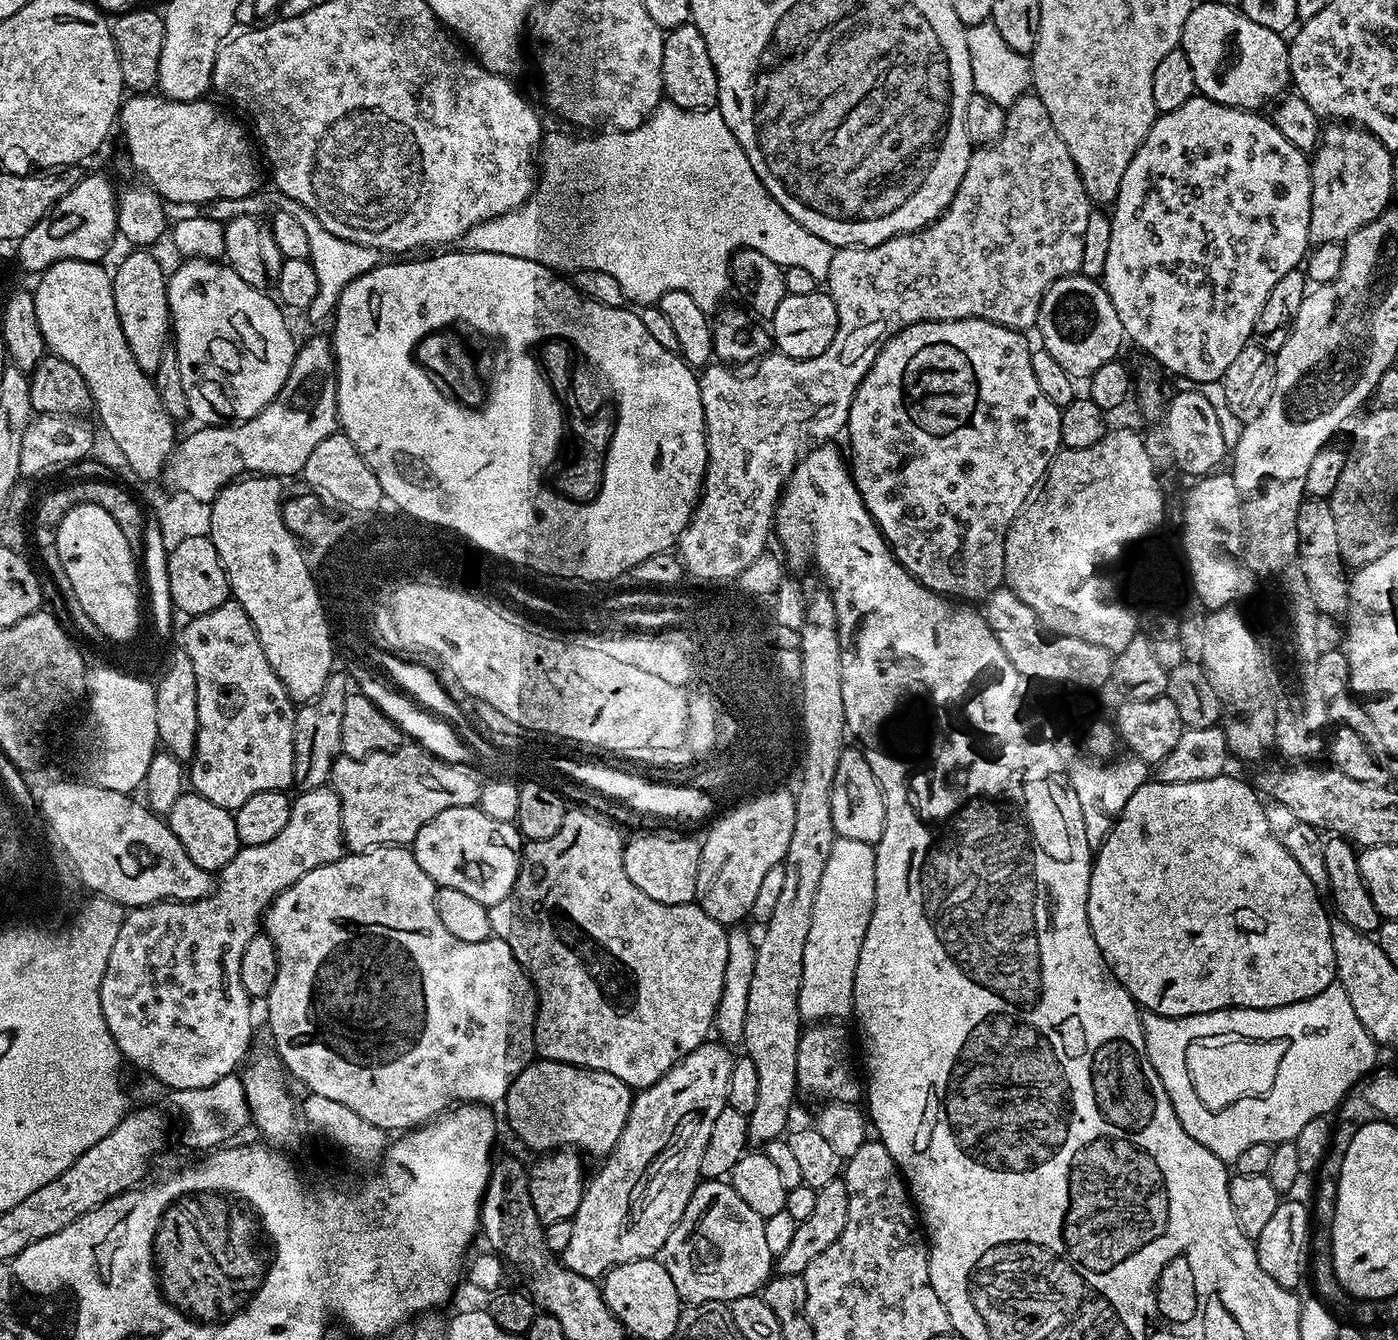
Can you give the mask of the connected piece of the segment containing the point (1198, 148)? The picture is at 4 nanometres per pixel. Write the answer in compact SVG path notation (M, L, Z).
M1199 94L1191 96L1178 110L1161 112L1150 126L1142 146L1130 158L1126 174L1122 174L1122 186L1111 209L1110 248L1102 283L1118 312L1122 330L1129 341L1133 340L1148 356L1153 356L1164 368L1176 376L1193 380L1196 386L1220 380L1226 374L1230 362L1251 341L1254 322L1266 303L1266 294L1274 290L1278 278L1300 268L1310 252L1310 194L1312 193L1312 170L1305 153L1297 150L1272 125L1267 115L1247 108L1227 108Z

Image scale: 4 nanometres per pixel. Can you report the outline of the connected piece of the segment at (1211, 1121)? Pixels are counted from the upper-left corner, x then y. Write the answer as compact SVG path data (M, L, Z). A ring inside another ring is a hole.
M1338 982L1314 998L1281 1008L1223 1008L1189 1016L1159 1016L1145 1011L1142 1019L1150 1066L1154 1066L1154 1074L1162 1081L1166 1098L1170 1098L1170 1106L1174 1106L1178 1122L1182 1122L1182 1130L1225 1162L1235 1162L1238 1154L1250 1146L1295 1141L1306 1122L1328 1116L1331 1108L1336 1103L1337 1107L1357 1082L1377 1067L1378 1045L1366 1026L1358 1022L1358 1014L1354 1014L1354 1006L1350 1006L1350 998L1346 998L1346 990L1342 990ZM1264 1035L1272 1036L1268 1038L1292 1036L1292 1040L1287 1041L1288 1049L1278 1066L1274 1086L1270 1086L1265 1096L1242 1098L1215 1111L1207 1108L1198 1098L1194 1082L1190 1082L1186 1066L1189 1044L1206 1036L1263 1038Z

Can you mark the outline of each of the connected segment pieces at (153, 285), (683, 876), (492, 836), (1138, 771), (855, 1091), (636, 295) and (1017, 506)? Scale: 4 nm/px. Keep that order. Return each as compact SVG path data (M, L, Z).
M132 250L113 271L112 289L119 322L122 324L134 362L149 374L158 370L164 349L170 344L170 317L168 315L168 282L166 268L159 264L148 250Z
M656 832L650 833L649 836L636 836L633 840L629 839L624 846L626 874L630 877L630 882L634 882L634 886L638 886L638 890L642 890L642 894L654 898L654 902L691 904L696 900L700 846L699 839L691 840L688 836L659 836Z
M479 806L442 810L422 830L410 845L418 866L434 883L450 890L462 890L470 898L486 905L502 902L514 886L520 869L522 837L513 822L497 822L482 814Z
M1125 755L1125 760L1112 758L1105 762L1100 758L1083 758L1071 765L1070 775L1074 794L1078 794L1078 806L1082 806L1082 822L1086 826L1086 842L1094 850L1103 844L1110 834L1112 825L1120 816L1126 802L1134 795L1138 786L1149 783L1150 768L1137 756Z
M816 1022L805 1027L798 1042L797 1089L819 1102L856 1104L865 1095L862 1076L856 1073L856 1060L852 1057L852 1040L848 1032L837 1022Z
M662 102L648 115L642 126L629 132L604 130L601 133L601 136L584 134L581 135L584 136L581 140L575 140L574 137L567 136L564 132L545 131L538 149L538 179L535 181L532 195L525 200L522 207L490 218L486 222L466 230L466 234L458 241L459 247L466 252L506 254L514 258L526 258L530 262L538 262L542 266L551 268L557 274L571 274L577 268L603 270L605 274L611 274L618 281L618 286L622 286L625 301L636 306L652 306L660 300L662 294L666 294L670 290L686 290L686 294L690 294L690 298L694 298L694 302L698 302L698 306L702 306L702 310L709 314L717 311L718 305L721 303L719 300L724 295L729 295L728 264L732 260L732 254L739 248L758 250L758 254L766 254L766 258L770 258L770 262L778 262L783 269L800 266L812 274L818 282L827 281L830 274L830 258L834 251L832 244L818 238L818 234L810 234L810 230L806 230L806 226L794 222L794 218L790 218L790 214L786 214L786 210L782 210L782 206L778 206L778 202L774 202L774 198L768 193L766 186L762 186L758 174L754 174L754 166L750 166L750 158L746 158L746 150L742 150L738 138L734 138L734 134L730 130L730 126L726 126L726 118L722 118L719 107L679 108L677 104Z
M962 318L961 320L935 320L934 322L918 322L914 326L904 328L897 334L891 336L883 346L880 352L874 358L874 362L870 366L870 370L866 374L866 378L862 378L862 382L858 386L858 390L854 394L854 402L850 406L850 414L848 415L848 426L846 429L846 437L852 443L852 456L850 452L850 471L853 480L856 481L856 488L860 491L860 496L864 500L864 505L869 514L874 518L874 522L880 527L880 533L885 536L892 546L893 552L896 553L901 564L912 573L916 579L921 580L935 592L940 592L944 596L959 598L964 602L983 601L991 594L995 588L1001 587L1005 583L1004 579L1004 547L1006 546L1006 534L1010 530L1010 526L1015 522L1016 517L1036 499L1041 487L1042 481L1048 474L1050 462L1056 457L1056 453L1060 451L1062 445L1060 443L1060 409L1054 406L1054 402L1050 402L1050 398L1046 398L1046 394L1042 394L1042 386L1038 386L1038 378L1034 378L1034 366L1032 365L1033 349L1028 348L1028 344L1024 341L1025 333L1023 331L1007 328L1001 324L995 324L989 320L979 320L978 318Z

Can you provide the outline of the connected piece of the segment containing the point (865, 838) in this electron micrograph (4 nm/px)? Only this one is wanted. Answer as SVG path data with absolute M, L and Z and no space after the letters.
M856 746L845 747L838 758L838 768L834 770L834 786L830 790L830 814L834 818L834 830L839 838L855 838L858 842L875 845L882 838L886 806L880 783L874 778L874 770L870 770L870 762L866 762L863 751Z

